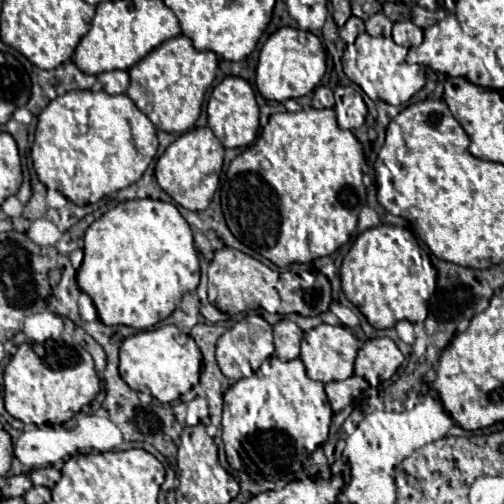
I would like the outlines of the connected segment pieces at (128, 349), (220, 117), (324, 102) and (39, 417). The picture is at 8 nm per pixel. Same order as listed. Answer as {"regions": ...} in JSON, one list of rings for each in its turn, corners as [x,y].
{"regions":[[[[162,325],[126,337],[120,345],[119,372],[124,383],[140,393],[156,397],[160,403],[170,403],[188,393],[201,374],[202,353],[190,335],[184,335],[176,325]]],[[[226,77],[208,99],[208,127],[224,147],[248,147],[258,137],[258,103],[254,89],[242,77]]],[[[318,86],[312,95],[312,106],[321,109],[321,108],[331,108],[335,104],[333,92],[326,86]]],[[[30,343],[18,345],[16,355],[4,369],[4,405],[6,411],[22,423],[60,425],[72,419],[100,391],[100,379],[90,353],[82,345],[62,345],[60,361],[48,365]]]]}

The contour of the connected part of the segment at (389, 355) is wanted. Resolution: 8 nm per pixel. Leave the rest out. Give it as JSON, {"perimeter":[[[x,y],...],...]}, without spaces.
{"perimeter":[[[390,337],[368,339],[368,341],[364,343],[364,347],[358,351],[354,364],[354,373],[356,375],[356,363],[360,363],[360,369],[364,369],[362,373],[368,375],[368,377],[362,378],[364,378],[370,386],[378,387],[381,382],[390,379],[390,377],[396,373],[396,369],[402,365],[402,361],[404,361],[404,355],[400,353],[400,349],[396,347],[396,343],[394,343]]]}

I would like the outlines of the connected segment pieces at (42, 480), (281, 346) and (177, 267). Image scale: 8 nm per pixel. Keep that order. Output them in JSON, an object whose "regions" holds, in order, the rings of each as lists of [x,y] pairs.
{"regions":[[[[44,467],[44,469],[34,469],[30,471],[30,479],[34,485],[42,485],[42,487],[54,487],[56,481],[60,479],[60,471],[54,467]]],[[[284,319],[274,325],[274,347],[276,347],[274,353],[282,361],[290,361],[300,355],[300,341],[302,341],[302,331],[296,323]]],[[[156,199],[124,201],[96,219],[86,229],[83,242],[86,253],[76,281],[94,301],[100,321],[106,325],[154,327],[180,305],[184,293],[198,287],[200,265],[192,231],[172,203]]]]}

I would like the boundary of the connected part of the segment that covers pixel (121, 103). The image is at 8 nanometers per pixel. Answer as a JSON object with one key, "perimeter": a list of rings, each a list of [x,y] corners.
{"perimeter":[[[68,91],[40,113],[30,155],[38,179],[48,189],[60,191],[68,201],[84,207],[138,181],[156,149],[156,127],[128,95]]]}

